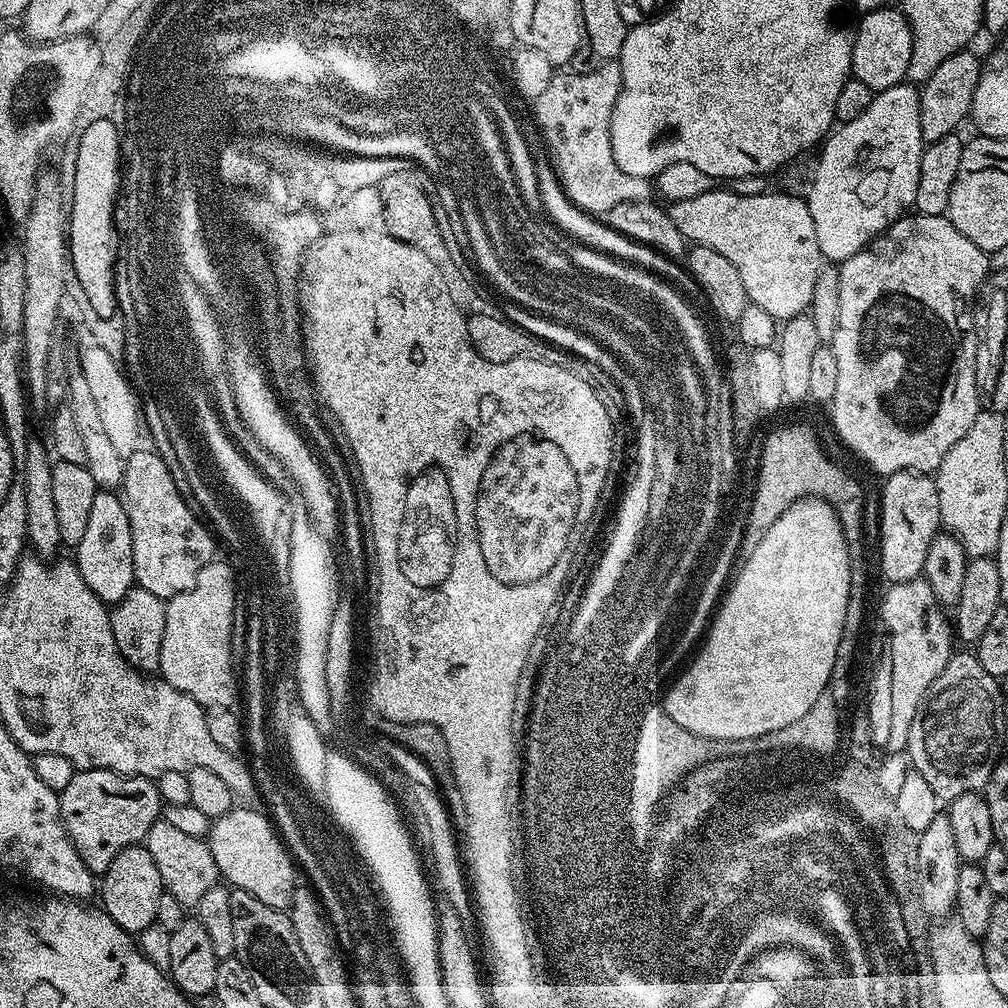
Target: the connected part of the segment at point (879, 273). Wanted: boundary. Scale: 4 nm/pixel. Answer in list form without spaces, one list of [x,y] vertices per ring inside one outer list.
[[[905,214],[900,217],[899,220],[895,220],[890,227],[880,235],[874,237],[871,242],[866,245],[858,254],[854,254],[848,260],[843,261],[839,265],[840,269],[840,285],[838,286],[838,295],[840,304],[842,305],[842,311],[838,313],[838,330],[834,334],[834,338],[830,342],[834,359],[838,362],[838,387],[834,389],[834,398],[830,402],[830,408],[832,408],[832,424],[836,427],[836,432],[840,435],[840,440],[849,448],[852,452],[857,452],[870,467],[876,472],[881,472],[881,477],[887,478],[895,474],[895,472],[923,472],[925,474],[935,473],[939,464],[943,460],[943,456],[947,451],[974,424],[974,418],[982,410],[980,403],[980,391],[976,385],[976,325],[974,323],[974,301],[985,283],[988,272],[988,260],[990,260],[989,253],[983,252],[978,246],[974,246],[974,242],[970,242],[970,238],[966,238],[966,234],[962,234],[962,230],[958,230],[951,222],[947,220],[947,217],[941,216],[922,216],[919,214]]]

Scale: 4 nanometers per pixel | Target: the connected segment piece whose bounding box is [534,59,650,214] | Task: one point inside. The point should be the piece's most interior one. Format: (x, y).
(574, 113)

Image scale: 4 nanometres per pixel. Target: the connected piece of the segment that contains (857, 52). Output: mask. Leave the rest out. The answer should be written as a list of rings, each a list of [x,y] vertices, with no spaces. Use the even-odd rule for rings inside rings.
[[[894,7],[874,8],[863,13],[864,16],[854,28],[852,38],[852,76],[855,79],[866,82],[866,86],[872,88],[873,93],[886,90],[895,84],[905,83],[910,66],[910,54],[912,53],[912,28],[898,9]]]

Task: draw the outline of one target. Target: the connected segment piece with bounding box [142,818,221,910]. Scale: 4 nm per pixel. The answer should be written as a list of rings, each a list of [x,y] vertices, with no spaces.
[[[163,818],[156,820],[154,826],[150,826],[148,836],[142,844],[148,849],[150,858],[154,858],[154,866],[158,866],[158,874],[162,874],[164,891],[174,894],[174,898],[182,902],[185,910],[195,909],[196,904],[202,902],[202,894],[206,894],[206,890],[213,888],[221,879],[218,866],[214,862],[214,854],[208,849],[207,839],[194,838],[186,834],[186,830],[178,830],[178,826],[170,826],[170,822],[166,822]]]

